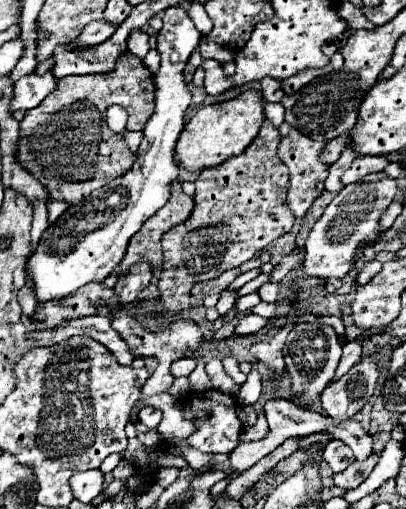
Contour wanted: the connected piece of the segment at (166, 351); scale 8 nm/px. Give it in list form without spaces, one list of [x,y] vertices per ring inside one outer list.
[[[112,318],[112,328],[122,336],[122,340],[128,344],[130,352],[136,356],[136,358],[142,358],[142,356],[154,356],[158,358],[158,362],[168,362],[172,364],[174,360],[178,358],[184,358],[184,356],[192,356],[200,350],[202,342],[204,342],[204,336],[202,336],[202,330],[198,328],[198,324],[192,320],[192,318],[176,318],[174,322],[170,322],[164,330],[160,332],[148,332],[144,330],[138,320],[116,320]]]

